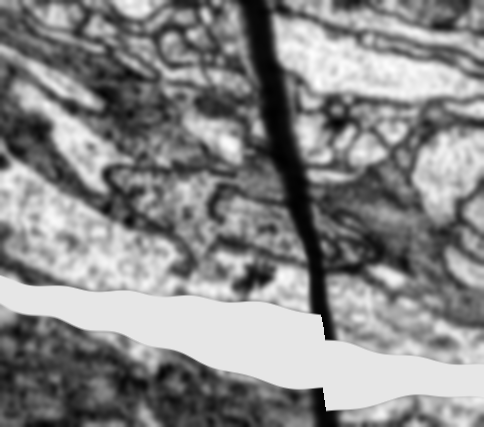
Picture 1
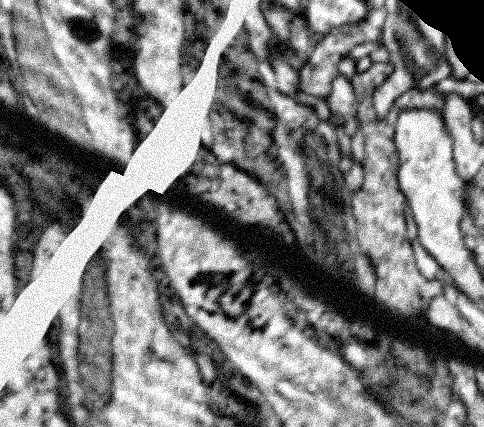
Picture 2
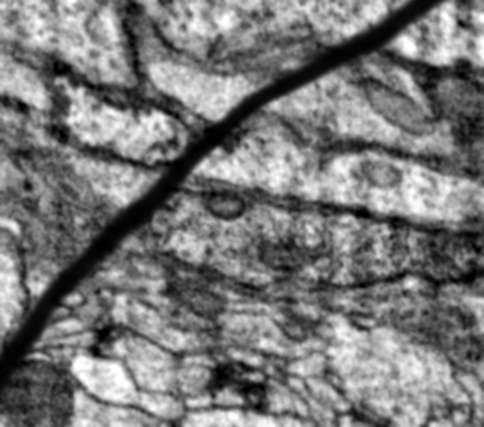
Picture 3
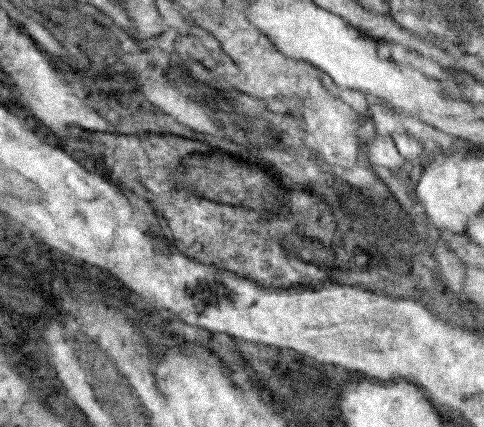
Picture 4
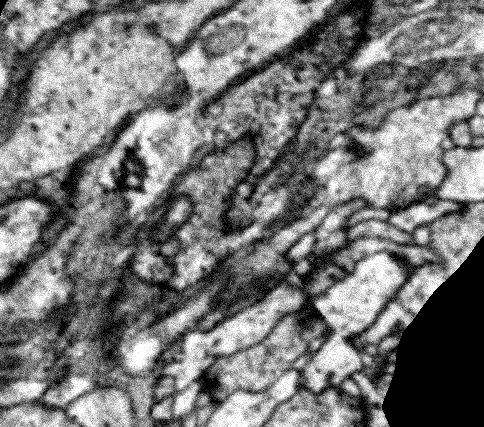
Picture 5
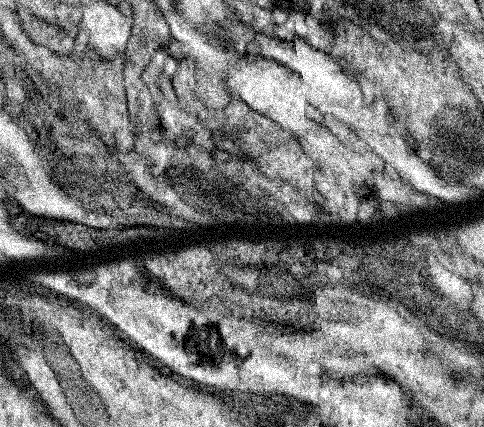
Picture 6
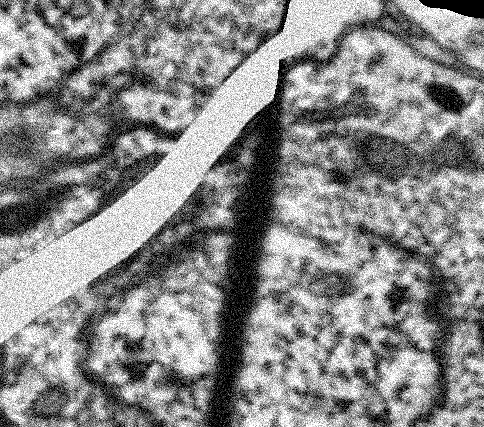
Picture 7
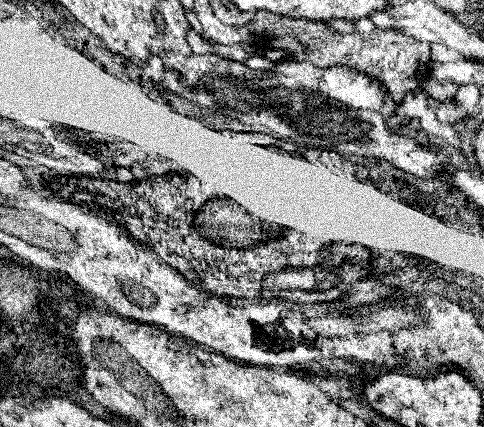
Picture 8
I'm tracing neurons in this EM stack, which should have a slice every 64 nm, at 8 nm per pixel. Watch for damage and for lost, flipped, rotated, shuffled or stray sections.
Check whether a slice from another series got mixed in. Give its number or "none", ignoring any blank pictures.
7

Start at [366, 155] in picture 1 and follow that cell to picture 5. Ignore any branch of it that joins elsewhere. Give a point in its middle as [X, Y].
[163, 386]

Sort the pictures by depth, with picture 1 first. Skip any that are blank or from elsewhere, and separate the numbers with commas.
1, 4, 2, 6, 8, 5, 3

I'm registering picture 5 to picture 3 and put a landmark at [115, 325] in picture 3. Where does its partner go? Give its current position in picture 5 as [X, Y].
[208, 369]

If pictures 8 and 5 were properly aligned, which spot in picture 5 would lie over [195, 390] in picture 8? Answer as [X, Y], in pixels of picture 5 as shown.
[123, 63]

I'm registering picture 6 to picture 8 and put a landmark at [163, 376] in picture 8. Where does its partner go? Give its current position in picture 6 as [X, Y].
[84, 360]

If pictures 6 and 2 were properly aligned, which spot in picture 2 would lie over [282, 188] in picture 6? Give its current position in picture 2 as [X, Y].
[370, 239]

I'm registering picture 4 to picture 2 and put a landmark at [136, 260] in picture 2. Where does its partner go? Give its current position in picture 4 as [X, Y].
[99, 294]

